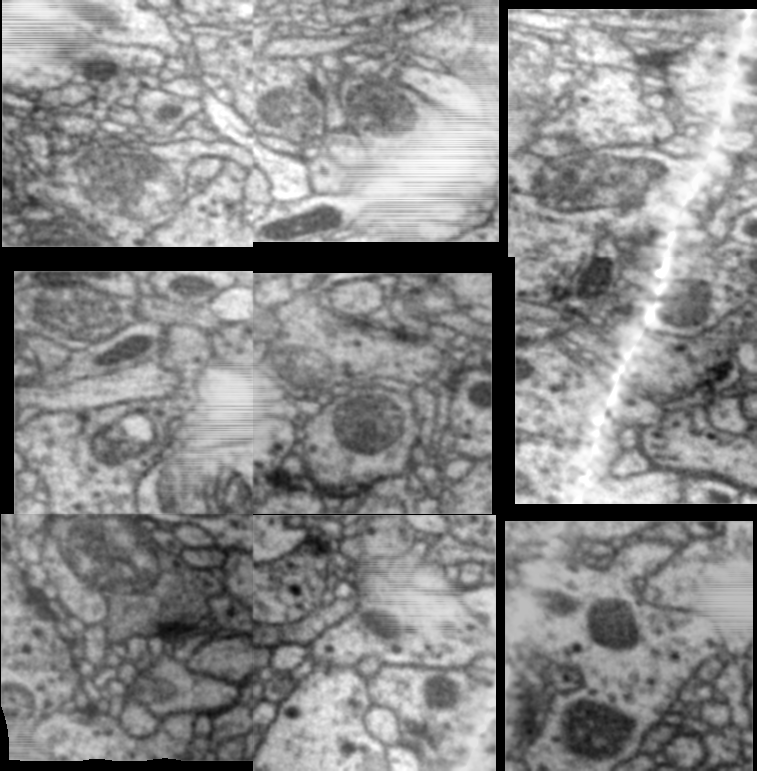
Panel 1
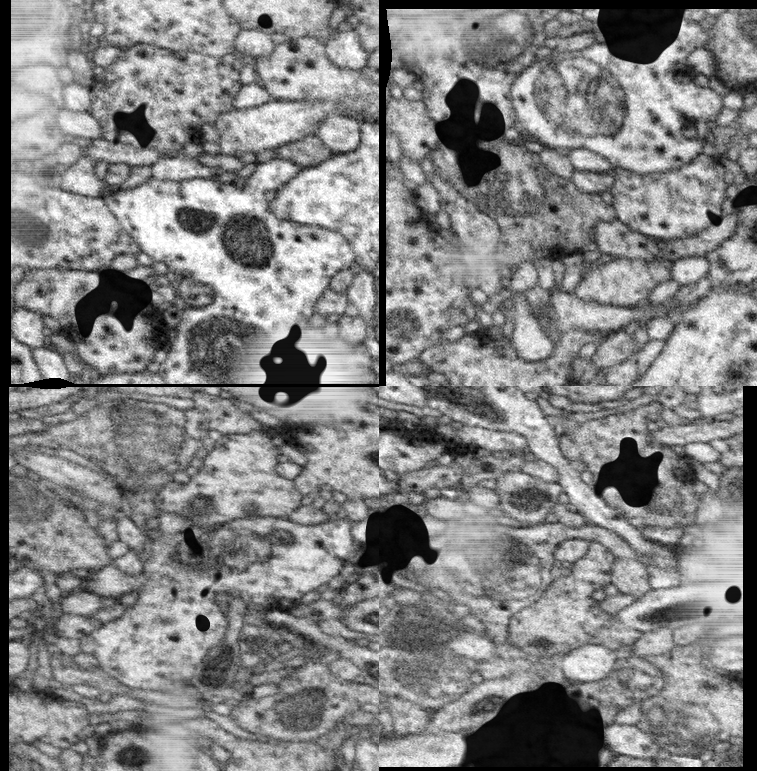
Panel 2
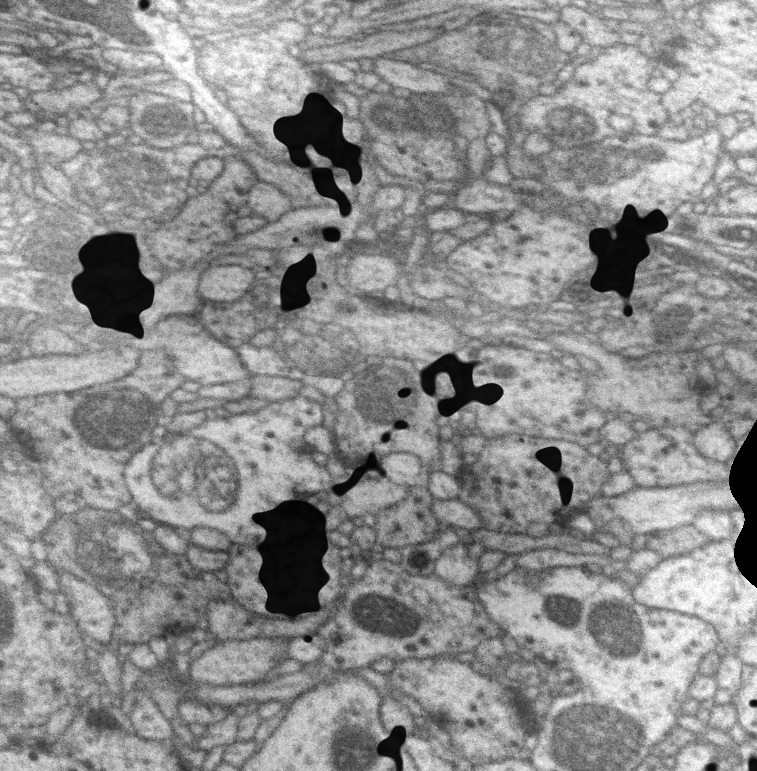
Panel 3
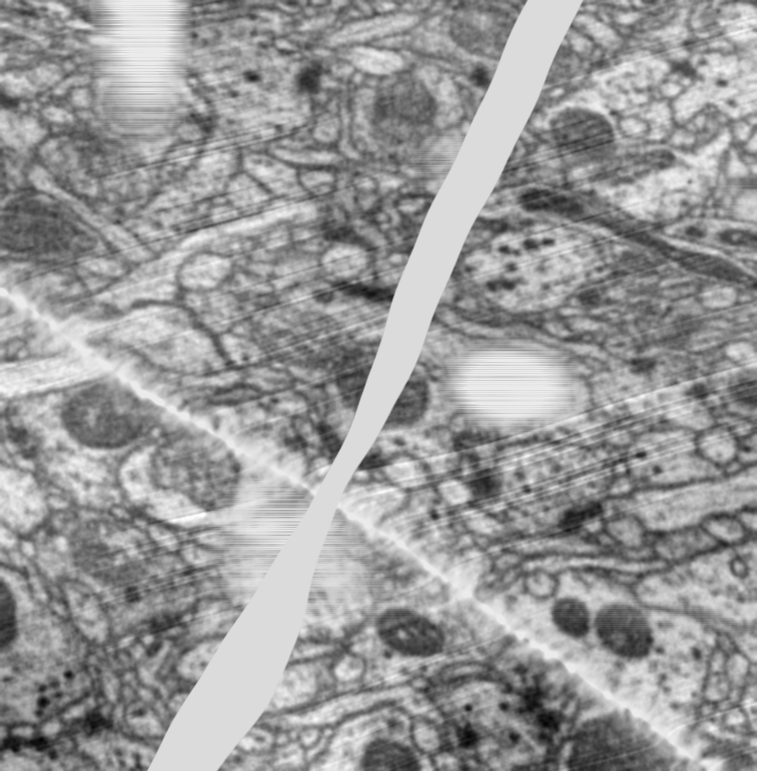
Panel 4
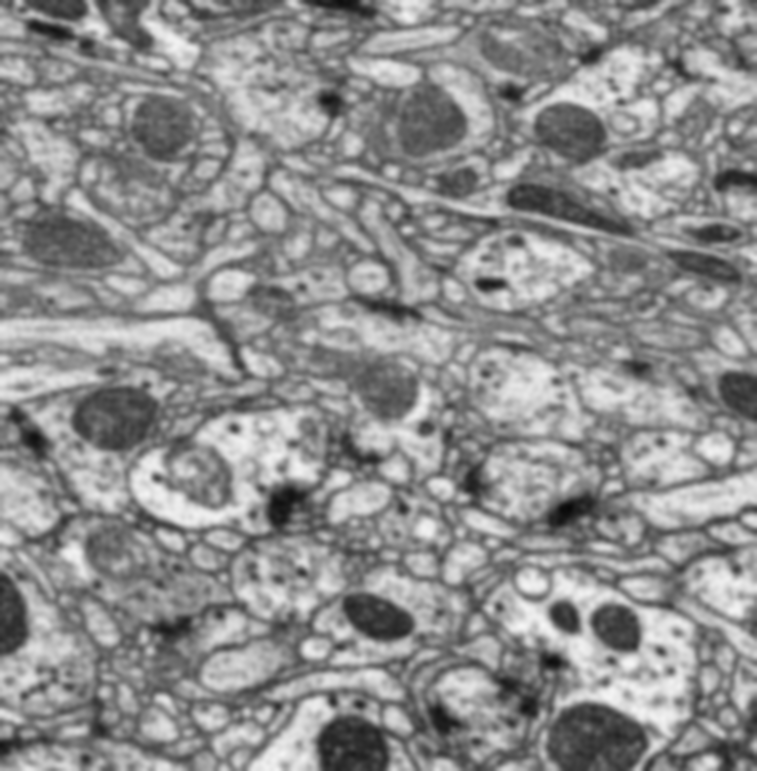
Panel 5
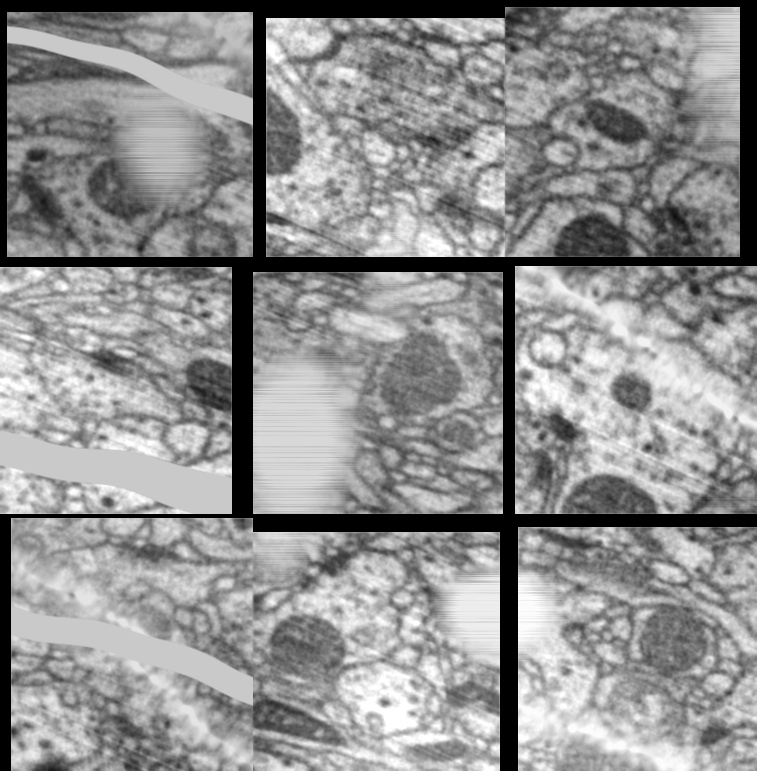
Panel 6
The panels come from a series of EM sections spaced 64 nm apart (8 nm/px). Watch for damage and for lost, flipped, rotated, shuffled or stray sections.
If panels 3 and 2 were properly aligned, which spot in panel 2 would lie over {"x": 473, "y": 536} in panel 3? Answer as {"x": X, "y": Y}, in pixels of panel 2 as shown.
{"x": 105, "y": 148}

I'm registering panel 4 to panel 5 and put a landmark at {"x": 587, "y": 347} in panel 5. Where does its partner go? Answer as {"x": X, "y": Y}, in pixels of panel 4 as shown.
{"x": 596, "y": 350}

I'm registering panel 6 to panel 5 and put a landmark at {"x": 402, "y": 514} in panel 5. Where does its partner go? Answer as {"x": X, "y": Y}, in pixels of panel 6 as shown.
{"x": 642, "y": 21}

